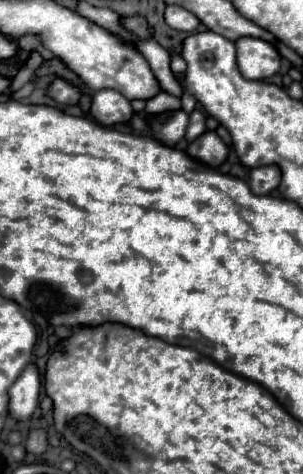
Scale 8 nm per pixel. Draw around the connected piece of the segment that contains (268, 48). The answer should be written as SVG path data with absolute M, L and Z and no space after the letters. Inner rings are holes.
M241 37L237 45L237 63L247 79L267 79L281 67L281 57L275 47L263 39Z

